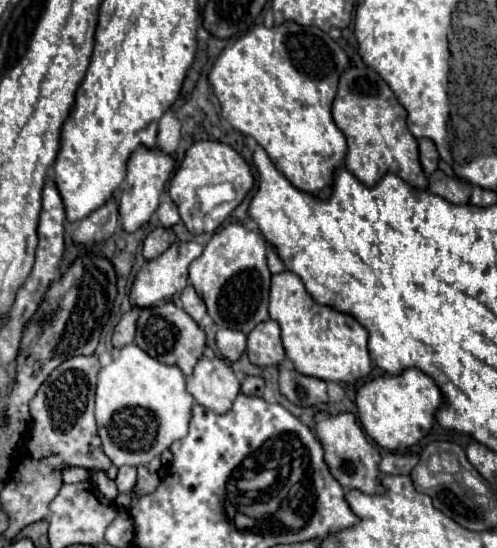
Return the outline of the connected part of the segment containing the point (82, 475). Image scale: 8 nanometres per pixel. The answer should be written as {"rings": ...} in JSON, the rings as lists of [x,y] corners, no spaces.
{"rings":[[[81,468],[65,470],[65,474],[63,474],[65,484],[77,484],[77,482],[87,482],[87,480],[89,480],[89,472],[81,470]]]}

